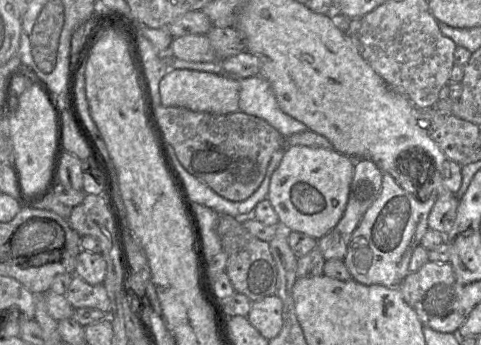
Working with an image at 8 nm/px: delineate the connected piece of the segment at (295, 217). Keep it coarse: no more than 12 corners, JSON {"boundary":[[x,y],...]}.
{"boundary":[[286,146],[268,199],[317,240],[346,210],[355,159]]}

